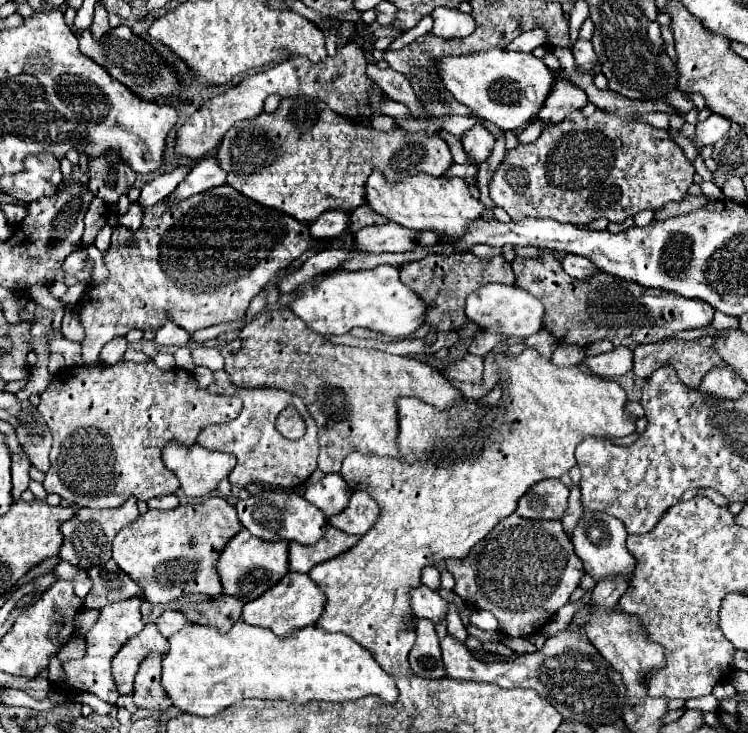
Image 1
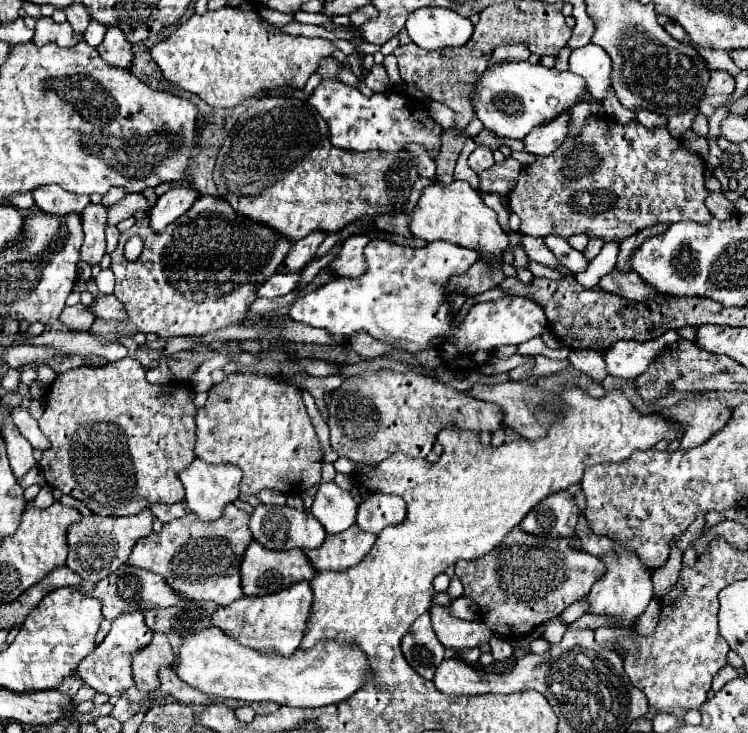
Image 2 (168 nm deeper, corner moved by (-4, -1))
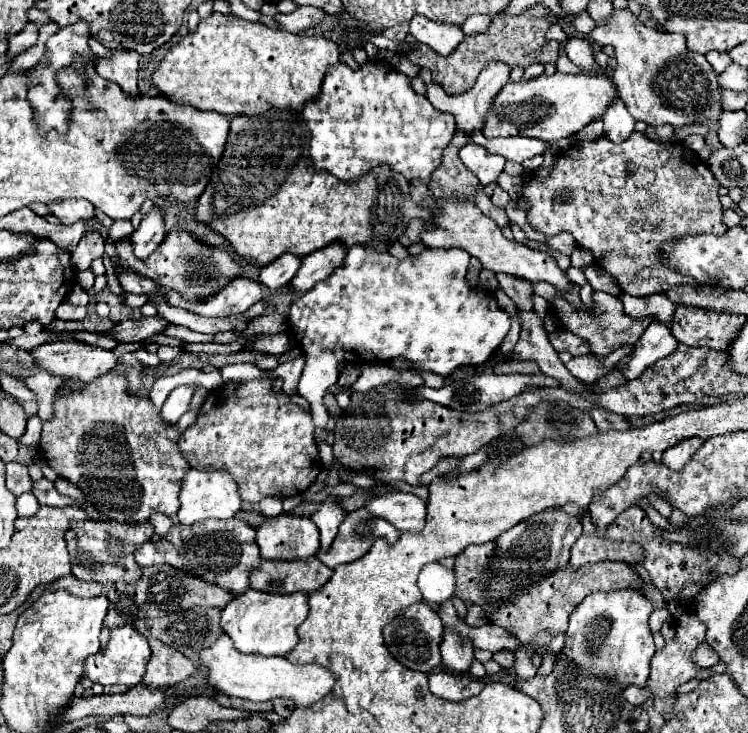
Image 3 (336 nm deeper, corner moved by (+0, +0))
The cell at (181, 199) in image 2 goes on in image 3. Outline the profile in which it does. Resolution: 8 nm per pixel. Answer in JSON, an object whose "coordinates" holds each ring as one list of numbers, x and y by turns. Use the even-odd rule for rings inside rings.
{"coordinates":[[154,205,150,209,150,213,146,213,142,217,140,227,132,235,136,257,140,257,140,259,148,257,148,253,152,253,160,245,160,241,164,241,164,237,166,237,164,209,160,209,158,205]]}

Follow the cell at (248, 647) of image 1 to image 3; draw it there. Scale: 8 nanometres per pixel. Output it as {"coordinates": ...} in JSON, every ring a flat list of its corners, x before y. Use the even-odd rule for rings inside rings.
{"coordinates":[[218,635,212,647,200,651,200,667,206,671,204,681,218,693,240,697,248,701,272,701,290,699,296,707,310,707,312,703,324,699,334,689,334,675,318,663,290,663,286,657,264,657,258,653,240,653,234,649,230,637]]}

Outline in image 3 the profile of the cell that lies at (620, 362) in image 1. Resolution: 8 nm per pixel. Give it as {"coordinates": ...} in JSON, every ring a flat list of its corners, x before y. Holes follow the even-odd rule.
{"coordinates":[[654,321,632,347,630,359,622,365,622,375,626,379,636,379,644,373,646,367,654,365,658,359,668,357,676,349,676,337,666,329,666,325]]}

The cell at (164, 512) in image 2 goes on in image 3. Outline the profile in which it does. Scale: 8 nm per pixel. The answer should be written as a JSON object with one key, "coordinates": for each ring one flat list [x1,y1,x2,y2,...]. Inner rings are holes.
{"coordinates":[[154,513,154,515,150,517,150,523,154,525,156,535,164,537,164,535,168,533,168,529,172,527,172,517,168,517,168,515,164,515,164,513]]}

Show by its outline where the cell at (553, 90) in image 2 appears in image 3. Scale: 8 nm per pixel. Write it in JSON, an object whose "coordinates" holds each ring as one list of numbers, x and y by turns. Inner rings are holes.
{"coordinates":[[540,75,534,79,508,81,492,101,488,115,484,119,482,133,486,137,536,137,546,143,552,143,562,137,578,133,584,125,600,119,608,101,616,97,616,89,610,77,592,77,592,75]]}

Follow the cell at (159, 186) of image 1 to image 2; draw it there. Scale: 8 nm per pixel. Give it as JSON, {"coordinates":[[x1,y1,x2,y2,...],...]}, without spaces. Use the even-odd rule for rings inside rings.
{"coordinates":[[128,194,124,200,120,200,112,206,106,206,106,212,108,212,108,222,106,224,116,226,120,220,134,216,138,210,150,210,148,200,142,194]]}

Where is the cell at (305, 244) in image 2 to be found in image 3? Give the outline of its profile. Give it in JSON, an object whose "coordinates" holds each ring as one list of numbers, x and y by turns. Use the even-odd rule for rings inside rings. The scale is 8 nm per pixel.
{"coordinates":[[284,253,276,261,272,261,272,265,266,265,260,271,260,283,266,285,270,291,274,291,274,289,292,281,296,271,300,269,300,263,302,263,302,257]]}

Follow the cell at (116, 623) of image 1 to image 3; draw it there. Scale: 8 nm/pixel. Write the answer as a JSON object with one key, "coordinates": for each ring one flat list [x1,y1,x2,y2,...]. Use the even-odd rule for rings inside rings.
{"coordinates":[[132,623,122,625,122,627,114,627,110,631,110,641,106,647,102,647,98,653,90,655,84,661,84,675,86,679,90,679,92,683,100,683,104,687,110,685,126,685,126,687,134,687,142,681,142,675,146,673,146,663,150,657,150,645,146,641,146,637,142,637]]}

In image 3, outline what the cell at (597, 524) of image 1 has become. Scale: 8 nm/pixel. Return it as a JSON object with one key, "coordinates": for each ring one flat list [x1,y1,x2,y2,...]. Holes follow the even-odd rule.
{"coordinates":[[618,589,618,591,596,591,590,593,570,615,570,625,568,625,568,637,564,643,564,653,568,659,572,659,578,667,584,669,588,675,604,675,608,679,620,681,622,687,634,683,634,685,644,685,650,673,650,659,656,651,652,633,648,627,648,617,654,611,654,605,650,599,638,591,638,589]]}

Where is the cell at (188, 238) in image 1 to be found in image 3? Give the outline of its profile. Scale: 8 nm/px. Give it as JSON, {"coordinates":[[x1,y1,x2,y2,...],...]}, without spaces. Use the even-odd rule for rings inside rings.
{"coordinates":[[174,227,148,259,138,259,134,255,130,237,116,241,114,245,116,245,116,257,118,257,116,265,118,267,132,269,142,277,156,281,160,287,178,291,186,299,208,299,210,295,230,285,236,279,236,275,242,277,246,267,254,267,256,271,262,269,256,263,246,263,232,247,210,247,182,227]]}

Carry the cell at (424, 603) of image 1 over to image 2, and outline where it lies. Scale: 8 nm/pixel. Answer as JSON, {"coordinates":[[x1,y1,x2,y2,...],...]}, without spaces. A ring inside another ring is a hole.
{"coordinates":[[432,606,432,624,438,640,446,646,452,648,454,652,470,650,470,648,480,648,492,638,492,630,484,626,484,620,458,620,450,616,448,608,444,606]]}

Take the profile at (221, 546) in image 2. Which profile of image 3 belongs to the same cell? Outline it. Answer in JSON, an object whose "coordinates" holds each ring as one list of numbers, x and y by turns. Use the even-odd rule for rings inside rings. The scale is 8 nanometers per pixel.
{"coordinates":[[236,517,224,521,200,521,196,525,178,523,172,525,170,533,160,541,148,541,138,545,134,551,134,559,138,565,166,563,206,583,218,585,234,595,242,595,244,591,248,591,248,573,258,567,260,561,254,535,256,531]]}

